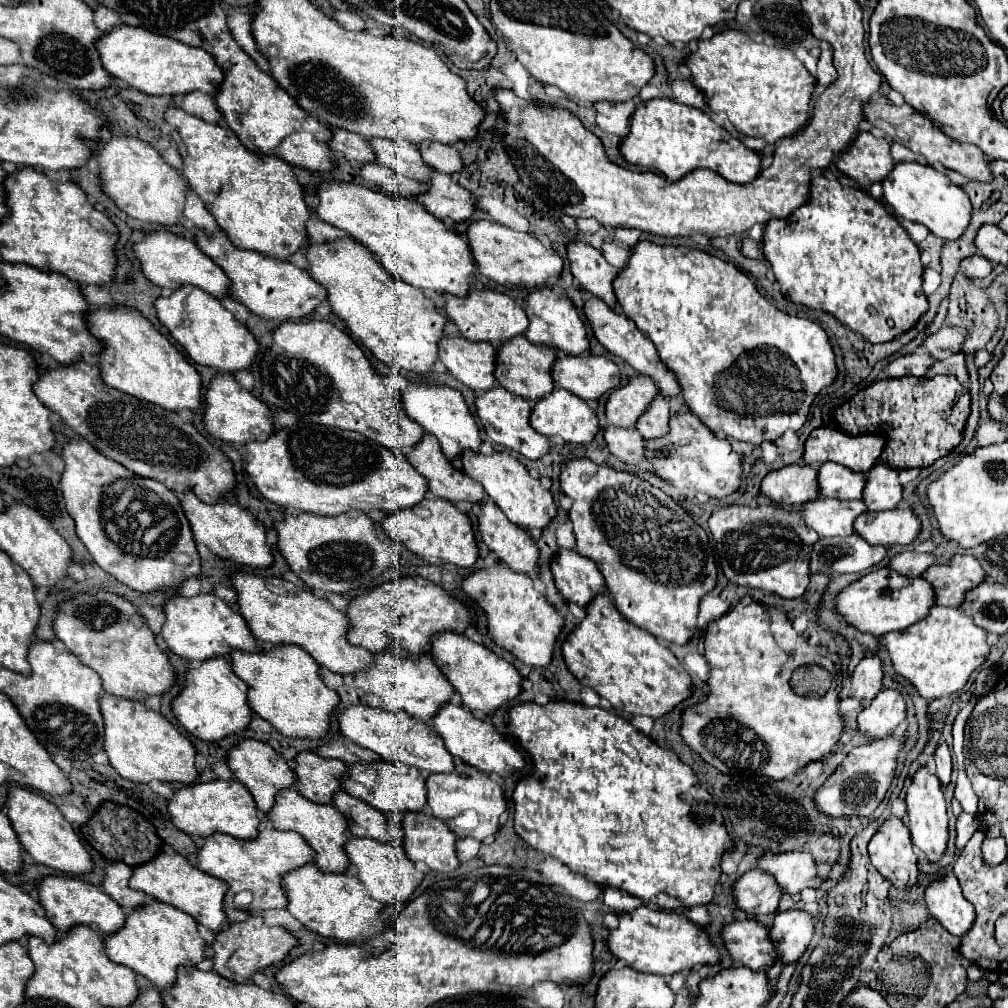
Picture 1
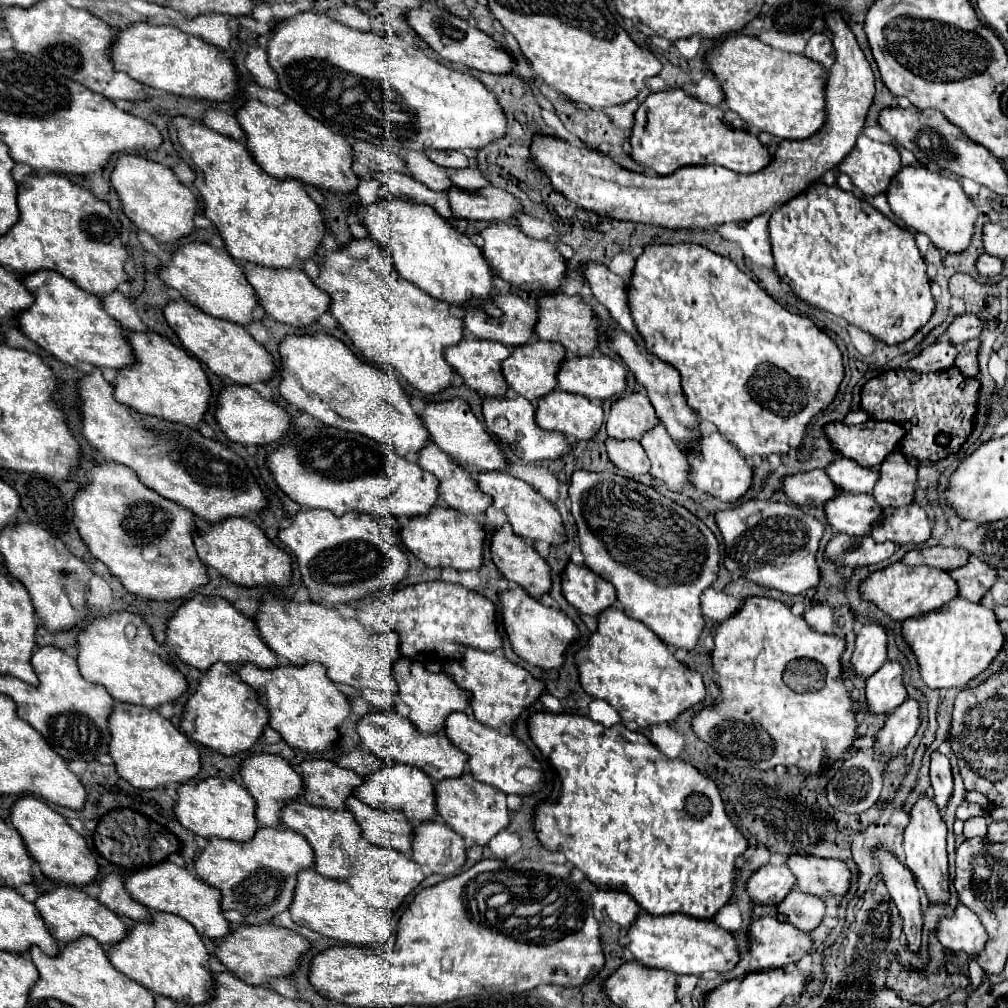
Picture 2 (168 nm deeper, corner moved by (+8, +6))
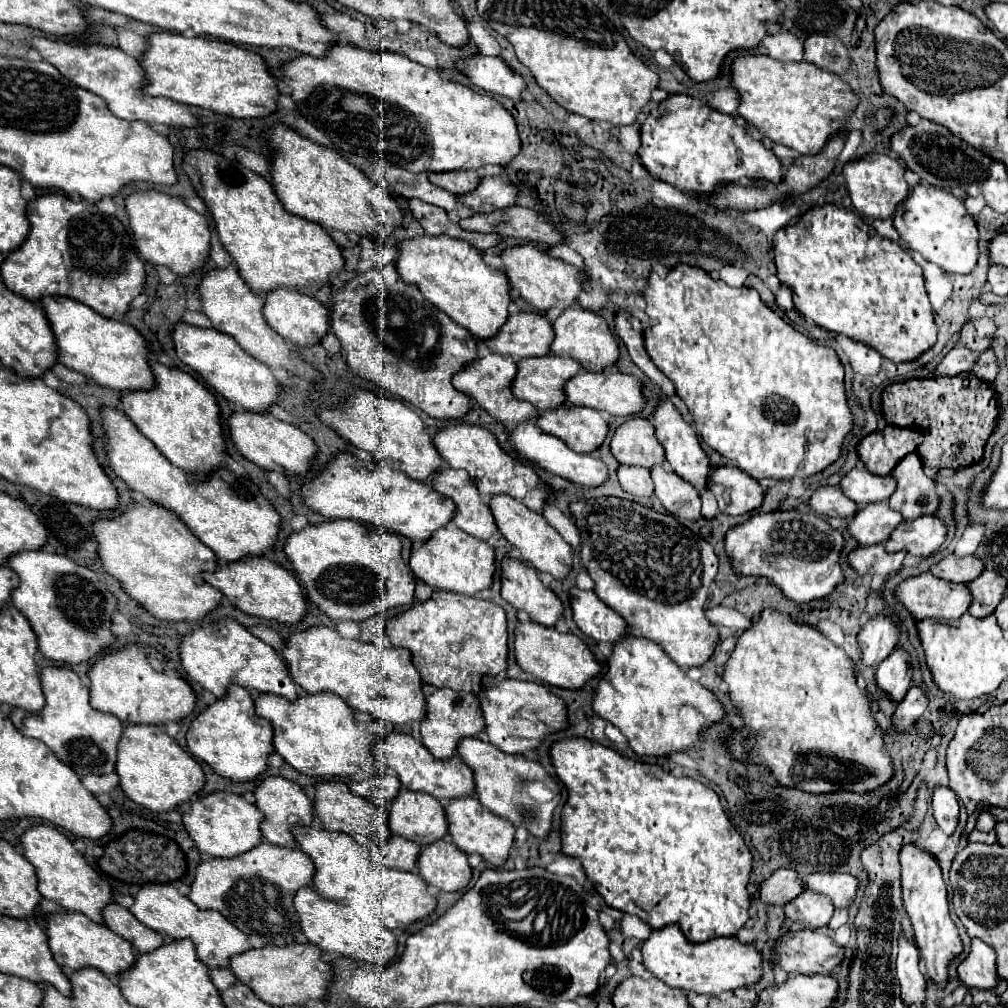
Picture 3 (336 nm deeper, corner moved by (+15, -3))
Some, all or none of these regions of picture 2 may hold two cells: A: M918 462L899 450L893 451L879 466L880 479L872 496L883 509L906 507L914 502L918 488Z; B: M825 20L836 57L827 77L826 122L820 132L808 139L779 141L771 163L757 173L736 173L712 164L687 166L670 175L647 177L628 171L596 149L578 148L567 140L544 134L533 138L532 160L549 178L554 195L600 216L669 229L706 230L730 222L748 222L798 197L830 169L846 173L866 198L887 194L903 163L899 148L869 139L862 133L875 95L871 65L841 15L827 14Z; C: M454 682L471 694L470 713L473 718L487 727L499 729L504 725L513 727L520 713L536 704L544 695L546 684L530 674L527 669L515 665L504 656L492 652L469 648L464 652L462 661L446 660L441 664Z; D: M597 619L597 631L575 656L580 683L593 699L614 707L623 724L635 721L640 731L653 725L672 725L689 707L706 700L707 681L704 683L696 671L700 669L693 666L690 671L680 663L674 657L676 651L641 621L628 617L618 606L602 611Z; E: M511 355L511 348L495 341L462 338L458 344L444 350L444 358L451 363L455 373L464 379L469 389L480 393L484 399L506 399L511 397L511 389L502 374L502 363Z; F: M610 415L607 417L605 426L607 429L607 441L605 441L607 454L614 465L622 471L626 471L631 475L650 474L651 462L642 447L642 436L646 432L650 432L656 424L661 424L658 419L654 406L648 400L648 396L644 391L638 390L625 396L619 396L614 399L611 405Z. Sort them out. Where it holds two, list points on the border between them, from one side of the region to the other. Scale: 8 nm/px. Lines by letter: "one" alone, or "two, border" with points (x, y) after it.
A: one
B: two, border (861, 132), (856, 137), (855, 145), (837, 165), (836, 169)
C: one
D: one
E: one
F: two, border (609, 438), (630, 439), (640, 442)

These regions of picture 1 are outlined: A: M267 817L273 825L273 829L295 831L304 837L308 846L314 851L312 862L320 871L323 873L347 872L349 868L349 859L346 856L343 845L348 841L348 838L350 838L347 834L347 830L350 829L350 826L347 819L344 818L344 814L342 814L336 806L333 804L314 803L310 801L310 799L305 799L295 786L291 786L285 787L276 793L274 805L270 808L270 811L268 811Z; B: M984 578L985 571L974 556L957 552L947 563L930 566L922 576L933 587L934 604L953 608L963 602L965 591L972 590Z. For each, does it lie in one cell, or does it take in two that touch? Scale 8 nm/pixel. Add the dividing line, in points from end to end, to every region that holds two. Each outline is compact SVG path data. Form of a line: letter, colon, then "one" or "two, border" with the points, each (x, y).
A: one
B: one

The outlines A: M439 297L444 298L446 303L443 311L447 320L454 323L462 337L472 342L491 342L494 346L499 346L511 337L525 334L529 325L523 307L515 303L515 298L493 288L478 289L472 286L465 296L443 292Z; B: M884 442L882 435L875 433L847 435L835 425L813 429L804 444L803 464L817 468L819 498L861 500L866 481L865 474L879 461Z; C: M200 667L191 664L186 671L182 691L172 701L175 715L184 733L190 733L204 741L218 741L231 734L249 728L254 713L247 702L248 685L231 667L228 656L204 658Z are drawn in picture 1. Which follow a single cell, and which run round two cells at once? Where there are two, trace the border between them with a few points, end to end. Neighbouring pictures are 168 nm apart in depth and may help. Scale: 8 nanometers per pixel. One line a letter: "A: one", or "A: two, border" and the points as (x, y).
A: one
B: two, border (816, 467), (823, 462), (834, 461), (852, 470), (861, 471), (864, 474)
C: one

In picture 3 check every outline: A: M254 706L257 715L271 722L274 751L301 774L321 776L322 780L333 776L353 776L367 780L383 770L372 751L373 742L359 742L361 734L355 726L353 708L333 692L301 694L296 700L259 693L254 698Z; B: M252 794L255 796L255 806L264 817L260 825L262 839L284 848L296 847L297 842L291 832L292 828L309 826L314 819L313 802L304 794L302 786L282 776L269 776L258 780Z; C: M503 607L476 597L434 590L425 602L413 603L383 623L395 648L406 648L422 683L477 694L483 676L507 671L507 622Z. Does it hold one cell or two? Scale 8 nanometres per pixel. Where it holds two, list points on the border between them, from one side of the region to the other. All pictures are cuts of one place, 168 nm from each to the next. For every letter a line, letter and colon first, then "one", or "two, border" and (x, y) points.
A: one
B: one
C: one

